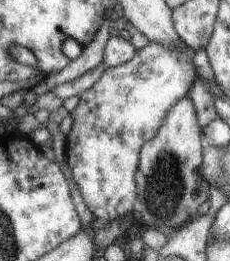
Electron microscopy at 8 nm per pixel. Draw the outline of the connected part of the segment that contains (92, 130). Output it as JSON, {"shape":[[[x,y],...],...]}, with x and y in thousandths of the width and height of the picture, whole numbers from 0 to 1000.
{"shape":[[[643,157],[639,172],[596,188],[548,241],[461,261],[430,287],[430,303],[343,364],[343,395],[304,433],[317,471],[287,517],[287,628],[313,659],[313,686],[335,705],[370,793],[413,843],[439,839],[461,854],[504,858],[517,831],[591,801],[583,667],[596,651],[604,571],[674,517],[743,395],[787,379],[826,341],[852,295],[839,207],[843,195],[800,161],[796,172],[761,165],[726,180],[709,165]]]}

